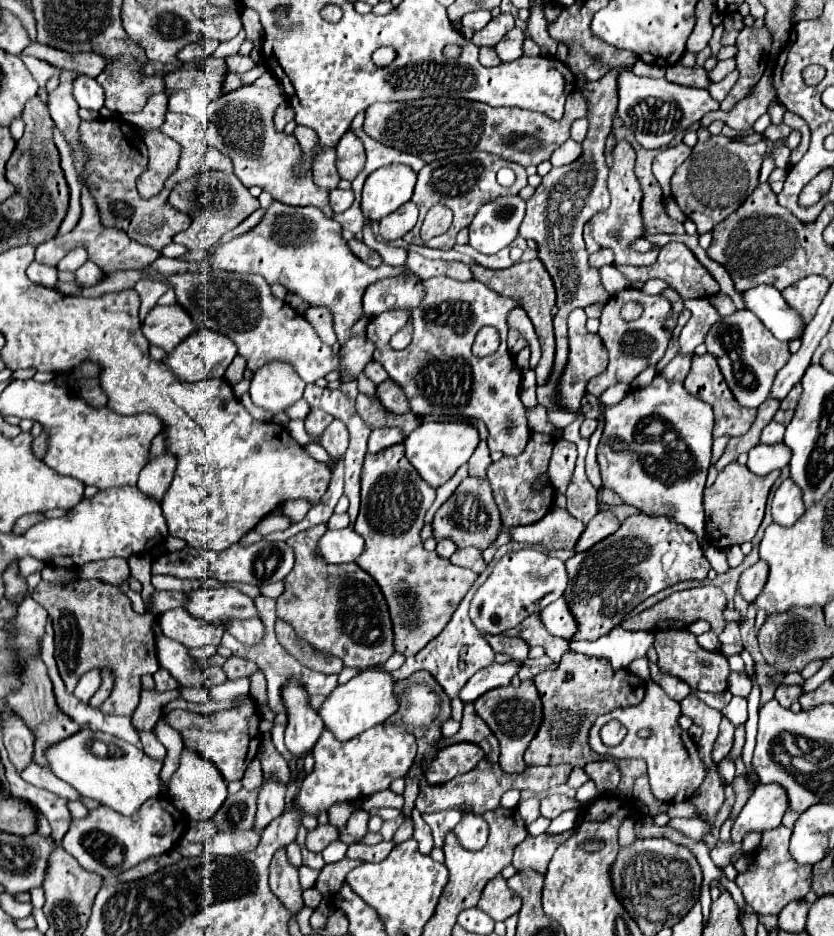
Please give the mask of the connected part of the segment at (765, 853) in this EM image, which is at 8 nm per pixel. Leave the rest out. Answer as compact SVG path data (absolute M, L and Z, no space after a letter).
M782 824L764 832L756 852L752 854L750 868L740 872L734 880L742 890L746 904L752 906L756 914L778 914L790 900L800 900L810 892L812 864L796 864L796 860L790 856L790 834L792 830Z

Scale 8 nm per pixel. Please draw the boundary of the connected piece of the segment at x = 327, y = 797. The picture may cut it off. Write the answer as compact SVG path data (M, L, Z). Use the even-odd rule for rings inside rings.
M380 724L348 742L336 740L332 732L324 728L316 748L312 748L312 756L316 764L314 770L304 778L298 806L316 816L320 810L328 810L336 802L362 800L378 790L386 790L392 780L402 778L410 770L416 756L416 740L408 730L392 724Z

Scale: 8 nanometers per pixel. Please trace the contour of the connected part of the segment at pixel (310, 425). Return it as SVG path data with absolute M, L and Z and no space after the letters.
M312 408L308 414L310 414L310 416L304 420L304 422L306 422L306 430L308 430L310 434L314 434L314 436L322 434L322 430L334 420L334 418L328 416L324 410L318 410L318 408Z

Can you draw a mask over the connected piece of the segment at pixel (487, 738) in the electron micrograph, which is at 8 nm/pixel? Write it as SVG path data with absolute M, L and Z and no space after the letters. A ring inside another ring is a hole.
M466 704L466 706L464 706L464 718L462 718L462 722L460 722L460 730L456 732L456 736L440 740L440 748L450 746L450 744L458 744L458 742L478 744L478 746L484 750L486 760L490 760L492 764L498 762L498 754L500 754L498 740L496 740L496 736L492 734L492 730L484 724L484 720L480 720L480 718L474 714L474 706L472 706L472 704Z

